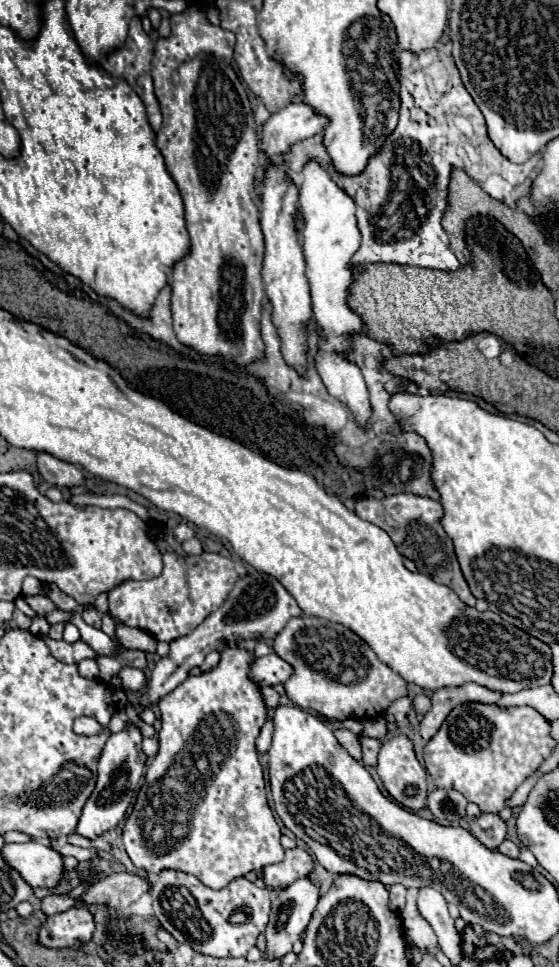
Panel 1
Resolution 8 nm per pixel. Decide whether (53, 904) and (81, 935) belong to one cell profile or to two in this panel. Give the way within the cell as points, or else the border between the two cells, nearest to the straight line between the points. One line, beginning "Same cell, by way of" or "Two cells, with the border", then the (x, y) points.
Two cells, with the border (47, 917), (55, 916), (56, 914), (60, 914), (60, 912), (65, 912), (66, 910), (69, 910), (70, 908), (74, 907)

